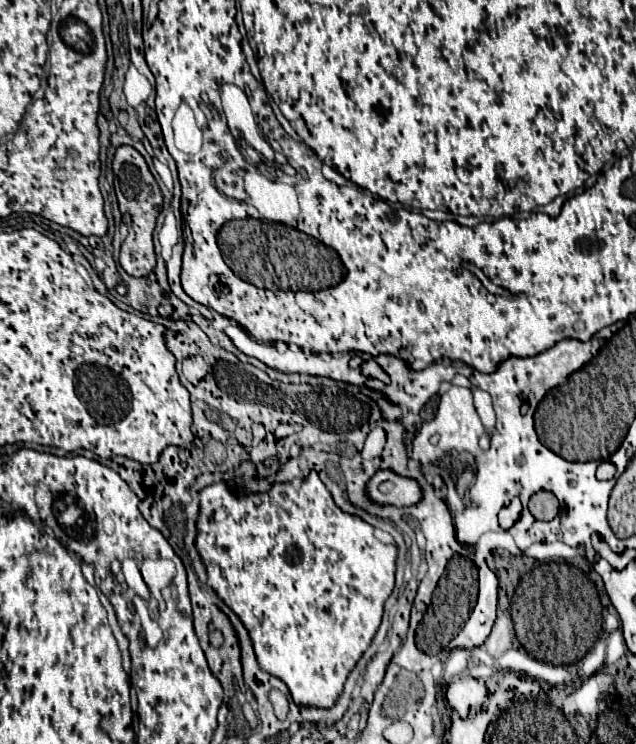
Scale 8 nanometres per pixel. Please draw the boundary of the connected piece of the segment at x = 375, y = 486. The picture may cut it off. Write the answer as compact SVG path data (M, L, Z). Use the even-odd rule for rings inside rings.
M379 470L369 482L365 492L371 502L393 504L393 506L413 506L421 500L419 484L411 478L401 478L391 470Z

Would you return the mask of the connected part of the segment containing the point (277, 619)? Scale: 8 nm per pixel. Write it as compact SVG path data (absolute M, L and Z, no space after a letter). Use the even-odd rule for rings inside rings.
M311 472L309 474L309 480L305 482L291 482L291 484L275 484L269 492L265 494L255 494L255 496L245 496L245 498L237 498L233 496L225 484L213 484L213 486L207 486L201 494L201 510L199 510L199 520L197 520L197 530L199 530L199 536L197 536L197 548L199 548L199 554L207 566L207 574L209 574L209 584L211 588L223 598L223 602L243 620L245 628L249 630L249 636L253 640L253 648L255 648L255 654L257 654L257 662L259 666L281 678L293 700L297 704L303 704L303 706L319 706L319 708L329 708L335 704L337 696L341 694L343 690L343 684L349 676L349 672L353 670L353 666L357 664L357 660L361 658L361 654L367 650L367 646L371 644L379 624L381 624L381 616L383 616L383 604L385 600L389 598L391 590L393 590L393 584L395 584L395 558L397 558L397 548L395 546L387 546L387 544L381 544L375 536L373 536L373 526L369 526L367 522L355 518L355 516L349 516L345 512L341 512L329 490L325 488L325 484L319 480L317 472Z

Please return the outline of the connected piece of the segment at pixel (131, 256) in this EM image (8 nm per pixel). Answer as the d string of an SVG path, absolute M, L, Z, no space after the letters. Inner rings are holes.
M119 146L113 158L113 172L115 172L115 194L119 200L119 210L123 214L123 220L129 228L129 236L125 238L121 246L121 268L135 278L149 276L155 268L155 252L153 252L153 228L157 222L157 216L161 212L163 196L159 190L159 184L155 182L153 174L147 168L145 158L131 146Z

